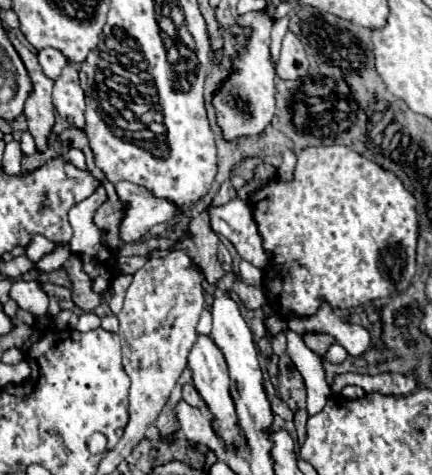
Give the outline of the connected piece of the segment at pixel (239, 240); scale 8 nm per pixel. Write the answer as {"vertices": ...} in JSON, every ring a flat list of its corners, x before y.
{"vertices":[[233,199,227,205,209,209,209,213,213,231,227,237,241,259,253,263,261,271,267,271,271,257,263,249,261,233,257,233,257,223,253,221,251,207,241,199]]}

